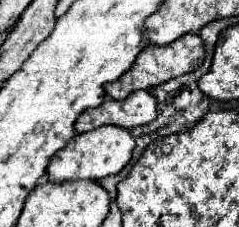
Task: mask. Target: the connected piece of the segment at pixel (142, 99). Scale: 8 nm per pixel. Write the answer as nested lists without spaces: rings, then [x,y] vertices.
[[[134,91],[122,101],[106,99],[102,105],[84,111],[76,119],[76,133],[86,133],[108,123],[124,129],[146,125],[156,119],[156,105],[156,97],[150,91]]]

